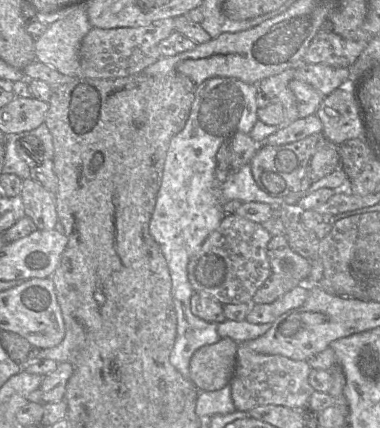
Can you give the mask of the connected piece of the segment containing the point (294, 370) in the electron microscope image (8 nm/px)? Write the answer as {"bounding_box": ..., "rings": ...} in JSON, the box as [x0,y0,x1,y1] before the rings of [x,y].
{"bounding_box":[229,343,315,412],"rings":[[[238,343],[234,374],[229,383],[236,410],[249,412],[258,406],[279,405],[302,411],[315,391],[309,383],[311,371],[307,361],[257,353],[246,343]]]}

